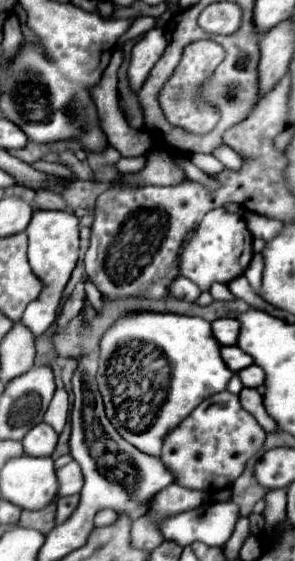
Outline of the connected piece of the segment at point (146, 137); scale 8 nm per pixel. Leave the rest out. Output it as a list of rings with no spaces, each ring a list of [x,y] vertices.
[[[116,49],[100,83],[90,87],[90,97],[94,99],[94,105],[98,109],[100,129],[104,131],[108,143],[114,145],[122,153],[122,157],[138,157],[150,149],[152,135],[148,131],[130,129],[120,111],[118,91],[116,91],[118,83],[116,71],[120,63],[122,63],[122,51]]]

